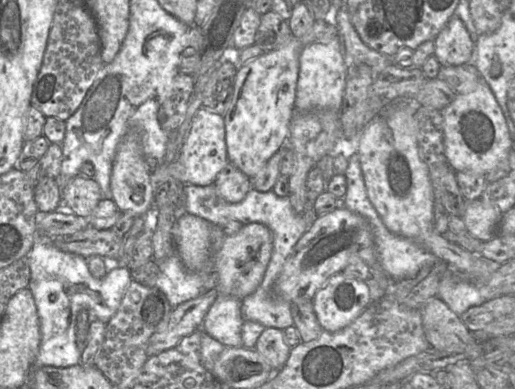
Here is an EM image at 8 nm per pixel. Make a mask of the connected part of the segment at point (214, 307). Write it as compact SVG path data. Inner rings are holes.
M219 294L205 315L201 330L225 347L242 347L241 300Z

